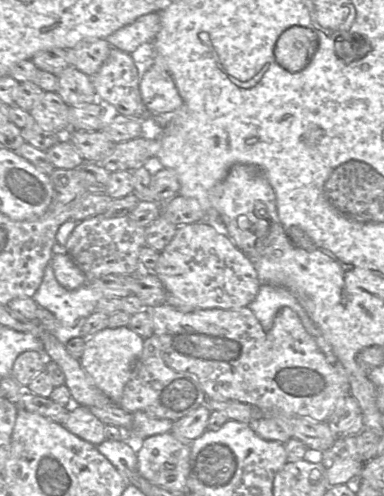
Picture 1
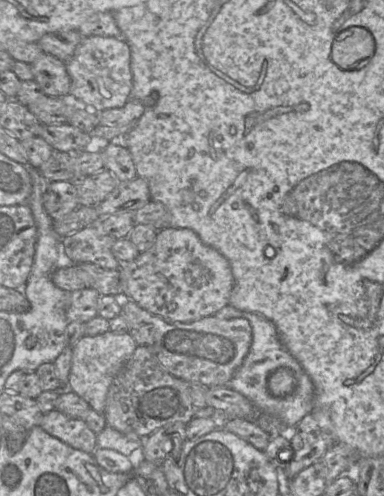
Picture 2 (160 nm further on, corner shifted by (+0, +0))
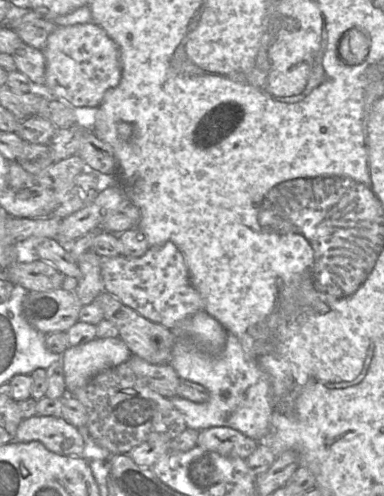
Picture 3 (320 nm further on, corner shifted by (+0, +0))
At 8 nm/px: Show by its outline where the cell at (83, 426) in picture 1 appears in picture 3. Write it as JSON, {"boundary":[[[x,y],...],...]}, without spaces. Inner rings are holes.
{"boundary":[[[33,416],[23,419],[12,442],[39,441],[61,456],[81,456],[84,440],[78,429],[62,417]]]}

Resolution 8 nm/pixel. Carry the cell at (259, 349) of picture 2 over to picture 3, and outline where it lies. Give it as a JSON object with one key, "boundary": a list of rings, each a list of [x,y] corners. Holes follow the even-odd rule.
{"boundary":[[[228,333],[224,348],[217,354],[202,352],[192,343],[178,340],[173,346],[169,362],[179,378],[200,384],[209,392],[209,399],[202,403],[179,396],[169,398],[183,414],[187,428],[200,431],[210,427],[230,427],[256,441],[269,431],[273,410],[269,376],[245,355],[236,336]]]}

